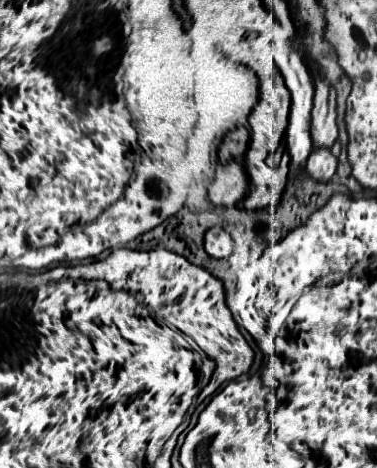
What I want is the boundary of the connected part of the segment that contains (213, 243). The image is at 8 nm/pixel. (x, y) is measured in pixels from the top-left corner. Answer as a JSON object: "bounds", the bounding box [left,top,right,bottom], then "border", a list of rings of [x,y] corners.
{"bounds":[205,227,233,259],"border":[[[213,227],[205,233],[205,251],[213,257],[213,259],[225,259],[231,255],[233,251],[233,239],[231,235],[221,229],[221,227]]]}

